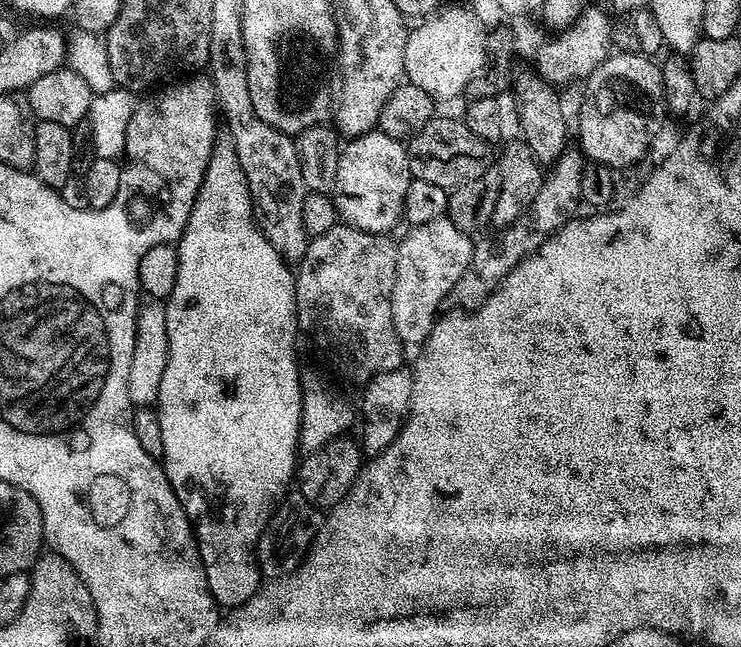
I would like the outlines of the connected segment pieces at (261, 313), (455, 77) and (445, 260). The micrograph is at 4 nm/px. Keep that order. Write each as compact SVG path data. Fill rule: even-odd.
M226 130L217 131L210 162L202 178L202 186L196 195L190 218L178 241L178 282L164 304L166 310L166 334L168 335L168 361L166 374L162 374L162 386L158 390L155 407L158 409L162 426L162 467L178 502L186 510L200 546L200 557L206 570L208 585L213 598L221 609L231 610L246 603L256 592L261 591L262 577L256 565L256 547L260 536L275 512L277 504L284 499L293 483L298 467L298 445L300 443L300 394L302 391L302 372L296 369L296 332L298 333L296 308L296 281L291 267L281 258L278 250L260 232L256 218L252 215L252 199L242 174L242 162L238 162L238 150L234 138Z
M441 7L435 14L421 19L406 42L404 75L407 83L426 90L437 102L452 100L463 93L466 82L478 74L488 55L490 40L484 37L484 24L468 8Z
M447 218L417 224L407 230L404 241L395 245L397 266L392 292L393 324L401 342L420 346L436 323L450 290L454 290L458 278L462 278L472 257L474 240Z

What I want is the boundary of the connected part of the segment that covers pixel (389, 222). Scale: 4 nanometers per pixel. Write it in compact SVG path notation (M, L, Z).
M379 130L368 132L365 136L349 139L340 149L338 174L330 193L337 217L350 227L360 231L388 234L396 223L401 223L406 202L406 186L410 186L413 174L408 161L408 149L403 143Z

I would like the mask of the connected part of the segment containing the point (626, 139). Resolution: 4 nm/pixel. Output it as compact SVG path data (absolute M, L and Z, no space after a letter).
M620 52L619 54L609 55L608 59L603 60L593 72L589 72L586 77L588 85L584 88L584 101L580 104L580 141L578 147L585 157L593 164L604 164L607 168L613 170L623 170L629 164L637 164L639 160L645 159L648 147L652 144L652 139L660 132L660 127L664 124L664 116L666 117L666 109L664 106L664 87L662 86L662 74L660 73L660 64L655 59L631 52Z

